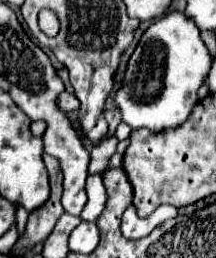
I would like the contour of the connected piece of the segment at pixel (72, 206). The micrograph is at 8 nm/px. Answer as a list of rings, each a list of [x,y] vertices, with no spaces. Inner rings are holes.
[[[47,128],[43,134],[45,152],[59,158],[63,170],[63,208],[67,214],[79,216],[85,202],[85,178],[89,166],[89,152],[83,146],[83,138],[73,128]]]

